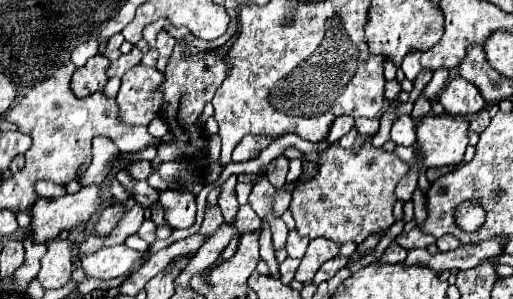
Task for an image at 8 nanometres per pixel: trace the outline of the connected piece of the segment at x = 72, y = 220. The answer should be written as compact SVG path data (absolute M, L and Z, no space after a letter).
M86 186L76 194L56 200L38 198L30 208L30 226L26 236L36 244L46 244L62 230L72 230L74 226L88 222L100 206L100 190L100 186Z

